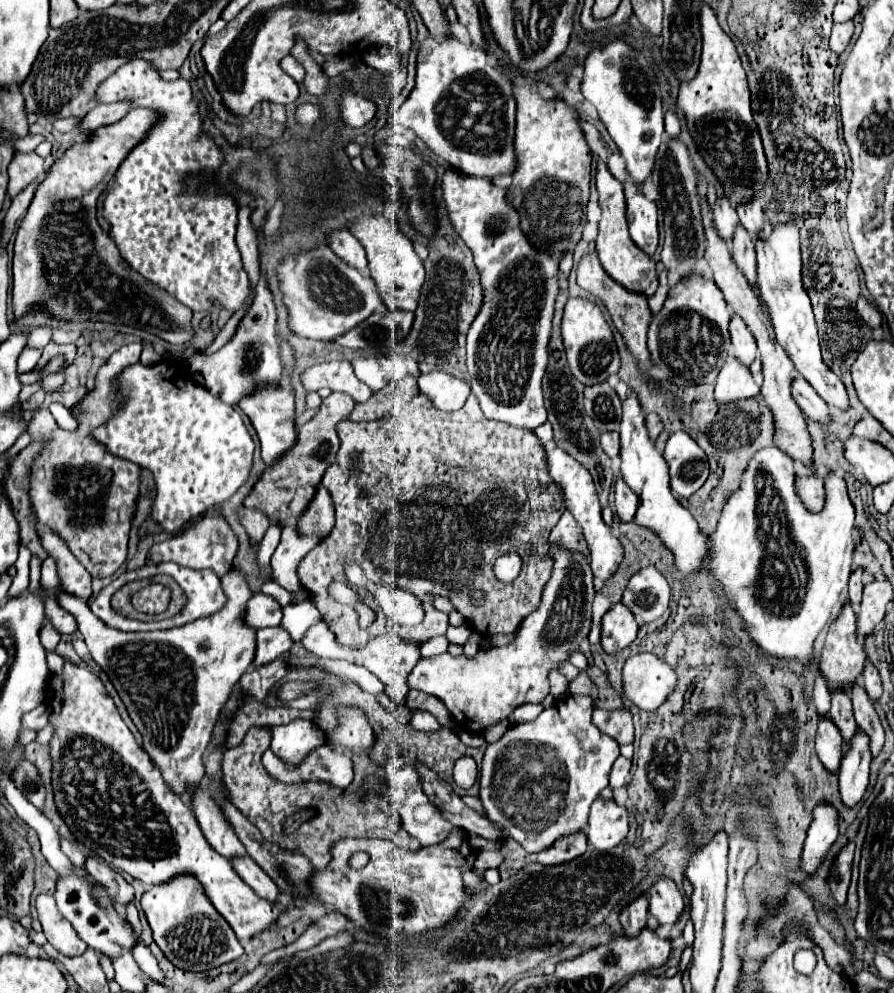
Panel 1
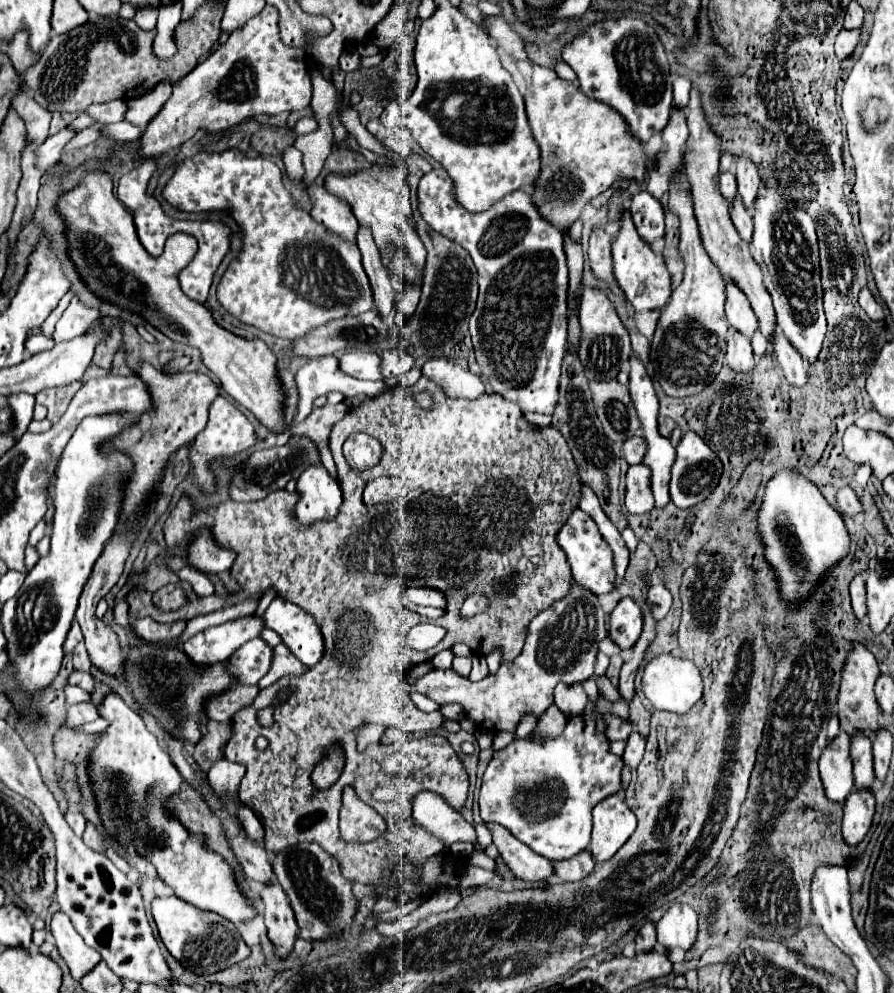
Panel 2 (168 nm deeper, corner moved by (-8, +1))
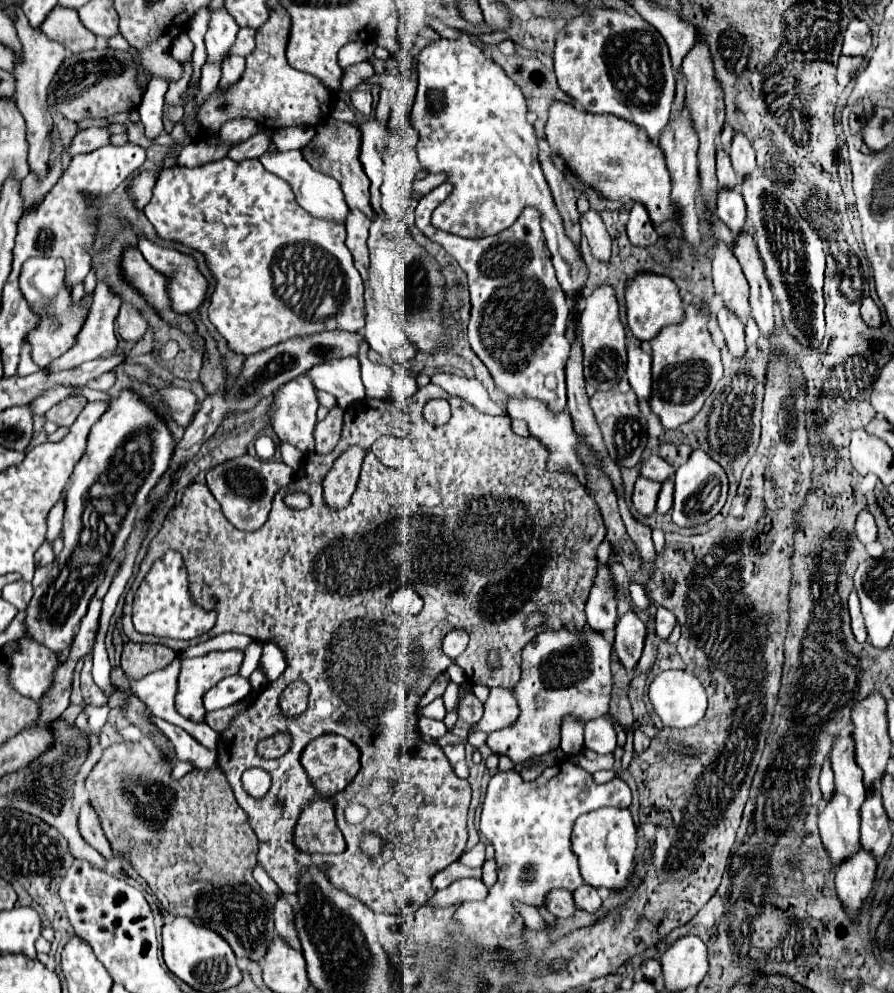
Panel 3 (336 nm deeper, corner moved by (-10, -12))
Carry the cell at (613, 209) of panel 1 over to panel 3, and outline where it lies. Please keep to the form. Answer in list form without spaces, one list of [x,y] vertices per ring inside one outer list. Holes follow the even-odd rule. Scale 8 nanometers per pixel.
[[[638,272],[634,278],[630,278],[630,284],[626,286],[626,316],[628,316],[628,326],[632,334],[638,340],[652,340],[664,326],[678,324],[682,322],[684,310],[682,310],[682,300],[678,294],[678,288],[672,278],[654,274],[654,272]]]

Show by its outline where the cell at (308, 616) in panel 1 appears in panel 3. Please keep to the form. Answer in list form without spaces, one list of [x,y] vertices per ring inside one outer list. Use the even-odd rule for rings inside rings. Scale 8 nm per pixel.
[[[260,666],[252,672],[250,684],[252,684],[252,690],[254,690],[254,692],[260,692],[260,690],[264,690],[264,688],[268,686],[268,678],[262,676],[262,668],[260,668]]]

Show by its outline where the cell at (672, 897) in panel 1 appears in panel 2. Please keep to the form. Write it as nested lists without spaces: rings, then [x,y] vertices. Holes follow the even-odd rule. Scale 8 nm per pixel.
[[[674,903],[666,915],[656,925],[658,943],[666,947],[666,951],[672,951],[674,947],[680,947],[684,951],[690,951],[696,943],[698,933],[698,915],[688,905]]]

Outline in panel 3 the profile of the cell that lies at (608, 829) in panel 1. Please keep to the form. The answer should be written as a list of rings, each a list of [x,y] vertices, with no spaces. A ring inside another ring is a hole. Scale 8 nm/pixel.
[[[602,808],[582,814],[576,820],[572,844],[574,852],[578,852],[578,866],[586,884],[594,888],[606,886],[610,890],[620,890],[628,884],[636,854],[636,826],[630,810]]]

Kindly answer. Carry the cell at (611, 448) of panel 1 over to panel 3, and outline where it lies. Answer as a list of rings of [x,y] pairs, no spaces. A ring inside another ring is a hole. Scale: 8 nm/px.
[[[658,454],[648,456],[640,468],[640,476],[656,480],[656,482],[662,482],[666,480],[666,476],[672,476],[672,474],[674,474],[674,468],[666,460],[662,460]]]

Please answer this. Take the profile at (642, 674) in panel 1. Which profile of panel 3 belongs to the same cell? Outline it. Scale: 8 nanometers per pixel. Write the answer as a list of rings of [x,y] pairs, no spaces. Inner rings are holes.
[[[666,670],[658,674],[648,688],[648,698],[654,706],[654,712],[660,716],[662,724],[674,726],[674,728],[696,726],[704,718],[704,712],[708,706],[704,686],[692,672],[686,672],[686,670]]]

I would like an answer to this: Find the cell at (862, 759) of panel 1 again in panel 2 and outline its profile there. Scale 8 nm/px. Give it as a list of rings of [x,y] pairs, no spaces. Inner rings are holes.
[[[852,791],[850,797],[844,803],[844,821],[842,821],[842,837],[844,843],[850,847],[858,845],[864,841],[872,817],[874,817],[874,793],[872,791]]]

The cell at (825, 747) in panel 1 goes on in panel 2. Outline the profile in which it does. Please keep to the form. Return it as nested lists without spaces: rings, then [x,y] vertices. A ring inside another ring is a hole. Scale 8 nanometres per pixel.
[[[840,731],[840,735],[824,749],[820,757],[820,779],[824,783],[824,793],[828,801],[844,803],[854,787],[852,779],[852,757],[850,757],[850,737]]]

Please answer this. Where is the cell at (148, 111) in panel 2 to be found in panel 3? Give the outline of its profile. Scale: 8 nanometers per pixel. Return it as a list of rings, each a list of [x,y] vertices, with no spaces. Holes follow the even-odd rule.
[[[178,104],[178,106],[164,106],[162,118],[164,118],[164,122],[174,122],[174,124],[178,124],[180,118],[182,118],[182,114],[184,114],[184,110],[182,110],[180,104]]]

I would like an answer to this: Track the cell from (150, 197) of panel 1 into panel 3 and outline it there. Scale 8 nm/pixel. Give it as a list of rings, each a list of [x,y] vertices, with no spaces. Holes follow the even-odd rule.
[[[138,236],[138,248],[142,256],[162,274],[174,274],[174,284],[170,284],[170,298],[176,312],[192,314],[204,302],[208,292],[208,278],[198,270],[196,258],[178,250],[162,248],[150,242],[146,236]]]

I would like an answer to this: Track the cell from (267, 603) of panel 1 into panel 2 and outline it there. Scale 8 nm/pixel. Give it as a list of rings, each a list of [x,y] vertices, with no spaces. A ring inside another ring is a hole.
[[[240,617],[218,627],[208,627],[200,635],[194,635],[188,643],[184,643],[184,653],[200,669],[224,663],[246,641],[258,637],[262,629],[264,623],[260,617]]]

